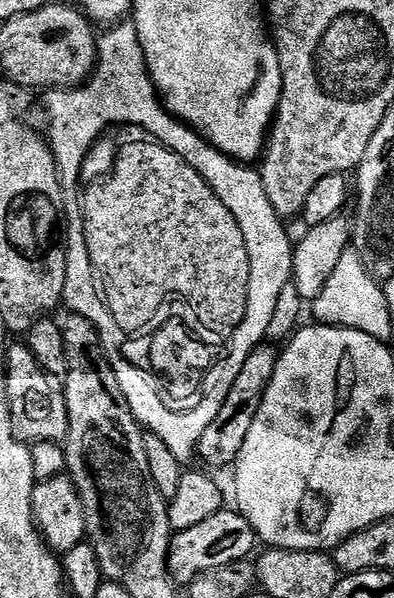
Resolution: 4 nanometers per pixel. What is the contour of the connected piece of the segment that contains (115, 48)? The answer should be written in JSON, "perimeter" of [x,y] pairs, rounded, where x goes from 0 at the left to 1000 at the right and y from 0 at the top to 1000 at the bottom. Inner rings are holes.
{"perimeter":[[[312,37],[282,45],[279,54],[249,70],[249,110],[234,132],[175,151],[137,151],[124,156],[117,174],[127,179],[124,239],[137,251],[145,274],[178,274],[178,294],[188,294],[188,281],[213,281],[218,247],[239,241],[239,232],[266,217],[269,207],[343,207],[363,214],[373,229],[437,249],[508,298],[518,298],[538,311],[548,331],[579,344],[579,351],[599,365],[609,378],[609,391],[619,391],[619,411],[629,411],[629,438],[635,463],[629,465],[629,505],[619,518],[619,538],[599,545],[594,562],[579,570],[584,582],[574,597],[556,600],[538,625],[574,625],[569,642],[538,642],[520,657],[528,666],[548,666],[563,659],[563,649],[589,652],[589,639],[609,625],[629,592],[640,592],[657,575],[668,574],[680,538],[690,538],[690,525],[701,518],[701,498],[711,498],[711,485],[739,473],[746,452],[746,415],[736,395],[726,390],[718,363],[690,344],[685,328],[665,308],[665,291],[652,279],[574,261],[548,244],[538,244],[490,214],[477,212],[416,179],[381,120],[371,115],[371,92],[360,72],[350,67],[350,52],[338,38]]]}

